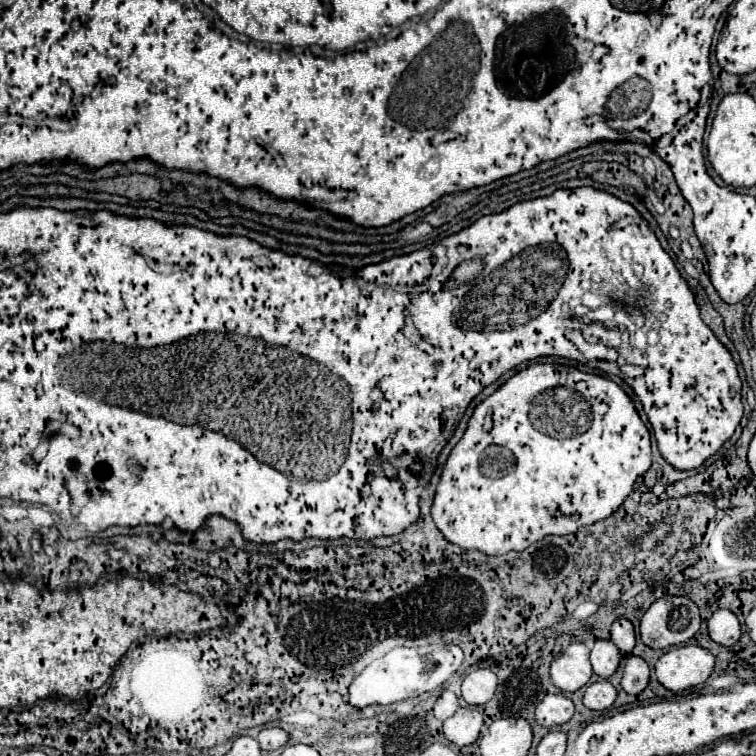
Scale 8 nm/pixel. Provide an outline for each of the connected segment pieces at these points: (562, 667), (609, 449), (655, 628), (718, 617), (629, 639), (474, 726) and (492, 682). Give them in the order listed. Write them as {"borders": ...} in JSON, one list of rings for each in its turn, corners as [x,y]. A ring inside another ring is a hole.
{"borders":[[[[581,642],[569,644],[553,662],[551,662],[551,680],[563,692],[575,692],[589,682],[593,676],[589,664],[589,648]]],[[[533,364],[511,376],[497,392],[475,408],[467,432],[447,458],[431,508],[433,520],[449,542],[491,556],[507,554],[511,550],[521,552],[549,534],[573,534],[581,526],[609,518],[625,502],[637,478],[652,464],[650,437],[631,398],[613,380],[585,374],[569,366]],[[553,438],[569,438],[569,442],[553,442]],[[489,446],[503,446],[513,452],[515,466],[505,466],[505,454],[485,454]]],[[[665,596],[649,606],[641,618],[641,640],[649,648],[669,648],[691,640],[699,630],[699,608],[687,596]]],[[[723,608],[723,610],[717,610],[711,618],[709,618],[709,636],[717,642],[717,644],[723,644],[723,646],[733,646],[739,636],[741,636],[741,626],[739,626],[739,620],[737,616]]],[[[617,618],[611,626],[611,642],[623,652],[629,654],[635,646],[635,630],[627,618]]],[[[459,708],[451,718],[443,722],[443,734],[457,746],[473,744],[481,732],[483,716],[473,708]]],[[[479,668],[463,680],[461,696],[467,704],[479,706],[493,698],[495,688],[497,688],[497,676],[489,668]]]]}

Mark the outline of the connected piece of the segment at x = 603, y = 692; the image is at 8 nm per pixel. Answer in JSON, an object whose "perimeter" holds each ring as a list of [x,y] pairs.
{"perimeter":[[[599,680],[595,684],[589,684],[589,688],[583,694],[583,704],[591,710],[607,710],[617,698],[617,690],[609,680]]]}

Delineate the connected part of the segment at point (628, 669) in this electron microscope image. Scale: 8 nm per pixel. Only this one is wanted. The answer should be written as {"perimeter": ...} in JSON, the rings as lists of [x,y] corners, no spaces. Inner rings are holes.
{"perimeter":[[[629,656],[623,668],[623,678],[621,678],[621,688],[627,694],[639,694],[649,682],[649,666],[643,658],[639,656]]]}

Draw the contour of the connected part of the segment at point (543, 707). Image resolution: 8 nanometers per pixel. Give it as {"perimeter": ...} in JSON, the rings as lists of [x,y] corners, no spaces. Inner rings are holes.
{"perimeter":[[[547,694],[535,708],[535,720],[541,726],[557,726],[571,720],[575,712],[573,702],[563,694]]]}

